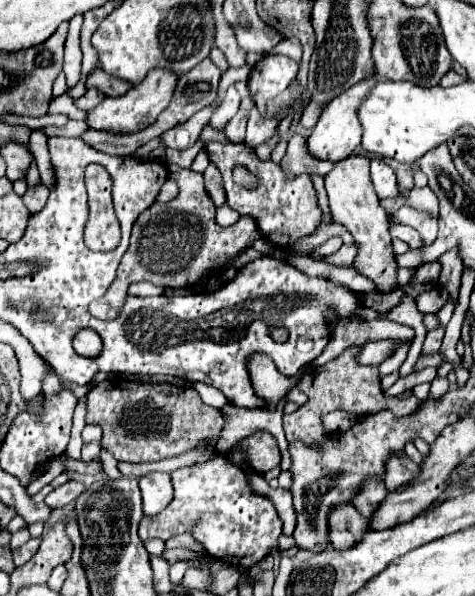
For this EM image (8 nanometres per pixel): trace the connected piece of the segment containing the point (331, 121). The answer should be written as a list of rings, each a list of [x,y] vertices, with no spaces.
[[[376,75],[366,77],[328,103],[328,107],[322,111],[316,127],[312,129],[312,135],[308,137],[308,149],[314,157],[330,159],[334,163],[334,161],[340,161],[342,157],[348,157],[350,153],[354,153],[360,147],[362,125],[360,125],[360,119],[358,119],[358,107],[362,105],[362,101],[366,101],[366,97],[370,95],[370,89],[374,89],[376,83],[378,83]]]

